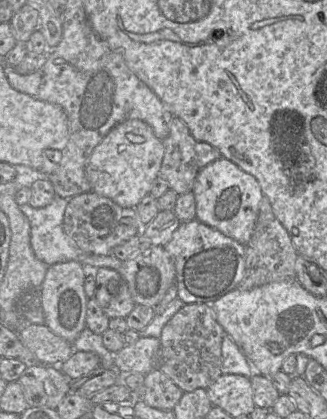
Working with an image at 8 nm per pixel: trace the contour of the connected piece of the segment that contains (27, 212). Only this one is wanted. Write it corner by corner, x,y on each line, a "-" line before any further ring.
56,195
53,201
45,207
34,208
29,204
20,206
21,211
30,222
30,243
35,256
47,266
68,261
78,261
83,264
88,271
101,267
118,271
123,261
112,255
103,256
84,253
64,232
64,214
70,199
71,198
61,198

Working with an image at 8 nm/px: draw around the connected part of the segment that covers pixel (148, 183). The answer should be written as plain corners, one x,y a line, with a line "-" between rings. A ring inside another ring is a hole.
130,119
118,123
92,151
85,173
91,185
91,191
107,197
123,208
135,208
149,194
152,184
159,175
164,156
162,140
158,139
152,128
144,121

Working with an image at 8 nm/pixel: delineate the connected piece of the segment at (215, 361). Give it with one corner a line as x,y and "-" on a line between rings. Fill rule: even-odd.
185,304
168,320
160,335
157,368
183,392
207,389
221,375
222,340
226,335
210,304

